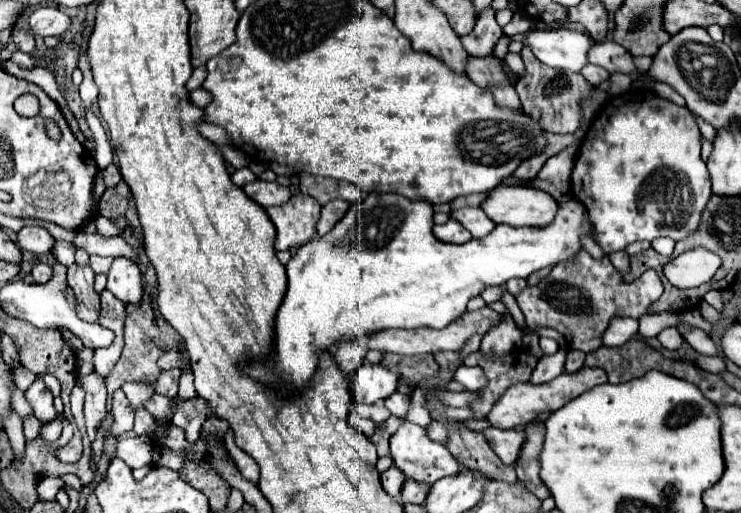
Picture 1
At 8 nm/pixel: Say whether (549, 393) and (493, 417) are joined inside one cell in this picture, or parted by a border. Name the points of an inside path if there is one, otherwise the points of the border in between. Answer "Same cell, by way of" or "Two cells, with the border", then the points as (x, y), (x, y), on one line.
Same cell, by way of (543, 390), (517, 403)

